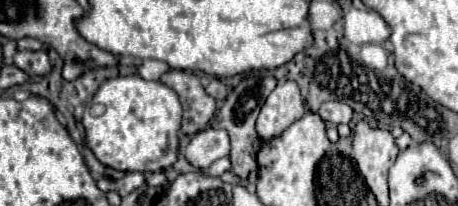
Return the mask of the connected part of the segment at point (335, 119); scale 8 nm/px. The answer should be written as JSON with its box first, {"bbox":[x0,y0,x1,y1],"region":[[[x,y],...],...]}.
{"bbox":[319,102,353,124],"region":[[[325,102],[319,108],[319,114],[321,114],[321,118],[325,122],[331,122],[331,124],[349,124],[351,118],[353,118],[353,108],[349,108],[343,102]]]}

